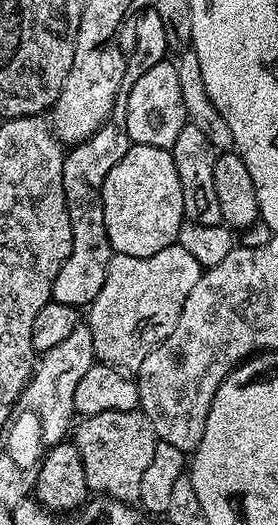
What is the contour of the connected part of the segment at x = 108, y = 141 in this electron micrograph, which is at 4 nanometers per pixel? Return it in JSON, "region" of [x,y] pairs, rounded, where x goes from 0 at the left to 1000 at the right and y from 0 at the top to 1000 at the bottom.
{"region":[[[590,69],[561,70],[561,80],[532,78],[504,86],[489,95],[457,103],[460,126],[439,150],[439,166],[417,183],[410,204],[396,211],[385,230],[338,250],[284,276],[255,278],[234,290],[230,316],[216,328],[209,345],[230,362],[230,390],[252,410],[252,440],[259,442],[259,469],[252,486],[223,501],[209,524],[187,541],[183,571],[205,581],[266,581],[313,585],[331,571],[367,554],[367,539],[388,522],[388,505],[406,493],[410,476],[374,423],[374,389],[360,377],[360,366],[374,354],[381,333],[453,295],[468,280],[460,251],[453,250],[453,204],[460,202],[460,175],[554,128],[572,116],[594,114],[604,84]]]}

